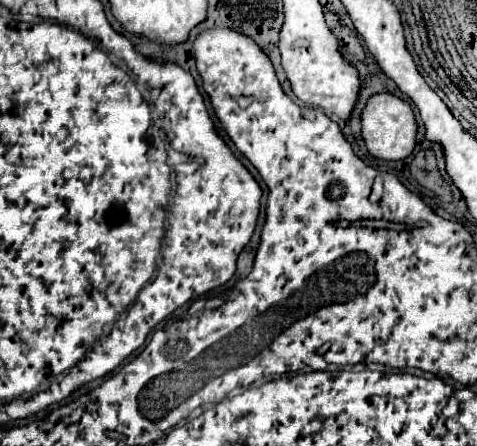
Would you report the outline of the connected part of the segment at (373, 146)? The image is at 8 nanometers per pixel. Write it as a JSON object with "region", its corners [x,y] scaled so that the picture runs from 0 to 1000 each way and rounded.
{"region":[[[790,209],[774,217],[757,253],[757,303],[761,303],[769,339],[782,352],[807,357],[807,361],[849,357],[870,334],[870,298],[874,298],[874,276],[870,276],[870,258],[857,231],[841,226],[836,217],[820,209]]]}

